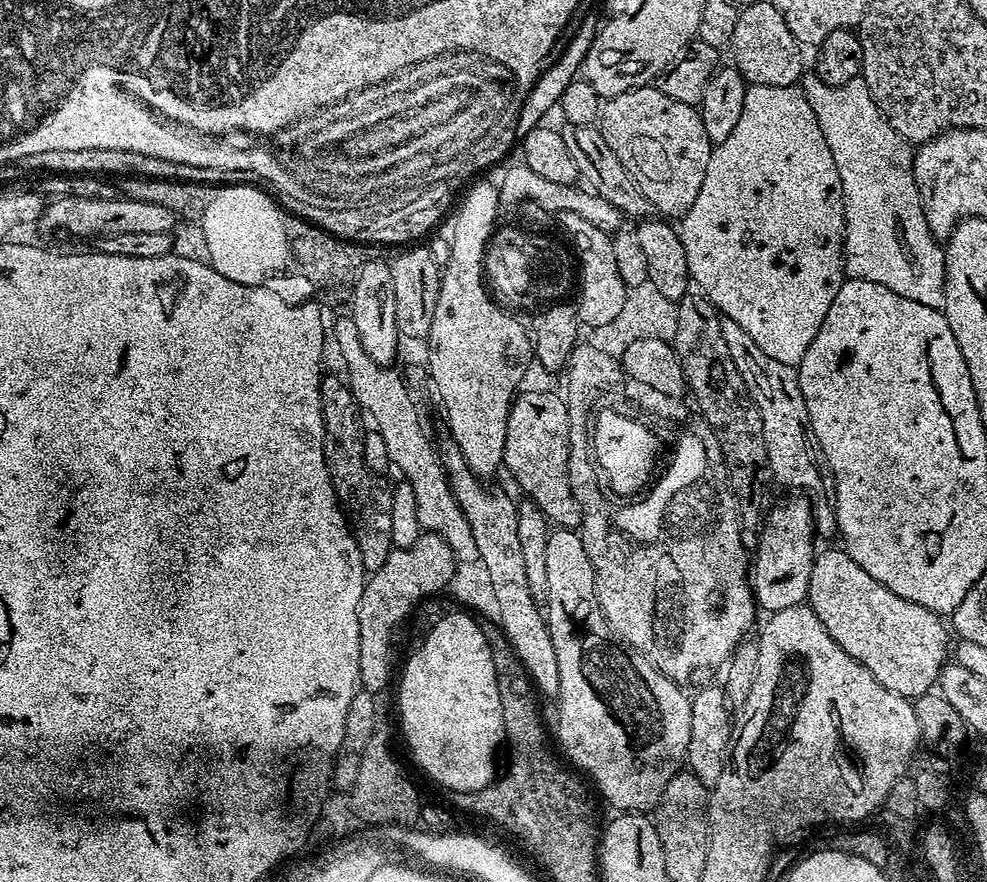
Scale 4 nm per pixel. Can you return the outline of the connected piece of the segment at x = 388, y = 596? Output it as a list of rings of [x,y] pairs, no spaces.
[[[422,534],[409,548],[395,548],[382,562],[377,572],[364,581],[362,598],[358,602],[358,666],[359,687],[379,694],[392,676],[392,631],[408,616],[408,611],[423,596],[440,592],[452,583],[457,559],[437,536]]]

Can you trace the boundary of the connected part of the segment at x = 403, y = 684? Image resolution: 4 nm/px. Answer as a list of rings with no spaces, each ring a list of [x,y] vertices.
[[[463,611],[444,616],[428,632],[424,648],[420,648],[408,660],[404,677],[400,680],[400,724],[408,739],[408,748],[416,764],[436,784],[457,792],[477,792],[492,783],[492,759],[496,747],[505,739],[504,719],[500,705],[500,691],[496,681],[490,646],[484,637],[484,629]]]

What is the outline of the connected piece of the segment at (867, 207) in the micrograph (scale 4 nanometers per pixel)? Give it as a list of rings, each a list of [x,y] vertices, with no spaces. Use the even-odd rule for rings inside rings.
[[[805,75],[802,80],[802,91],[808,99],[808,105],[812,107],[816,115],[818,126],[824,135],[826,146],[830,150],[830,154],[834,158],[834,166],[838,168],[838,178],[840,179],[840,193],[844,195],[844,270],[851,279],[869,280],[870,282],[878,282],[878,286],[886,286],[890,290],[894,290],[894,294],[898,294],[902,298],[910,298],[914,302],[918,302],[922,306],[930,306],[931,308],[940,310],[944,307],[944,253],[945,249],[941,247],[935,236],[932,235],[930,229],[926,226],[926,218],[924,217],[924,206],[920,203],[920,195],[916,189],[914,182],[914,174],[912,173],[913,149],[910,147],[909,141],[902,139],[899,134],[890,126],[890,122],[886,122],[886,118],[878,110],[878,106],[874,102],[874,98],[870,98],[870,90],[866,86],[863,78],[857,78],[846,82],[845,84],[825,84],[819,75]]]

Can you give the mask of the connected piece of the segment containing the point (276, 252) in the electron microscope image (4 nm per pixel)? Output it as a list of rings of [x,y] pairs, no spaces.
[[[249,184],[225,185],[217,189],[220,200],[218,200],[218,232],[200,232],[202,242],[208,252],[207,259],[212,268],[218,270],[226,278],[239,284],[263,283],[269,275],[279,273],[284,264],[288,262],[288,246],[286,232],[284,230],[284,216],[275,201],[268,198],[267,194]]]

